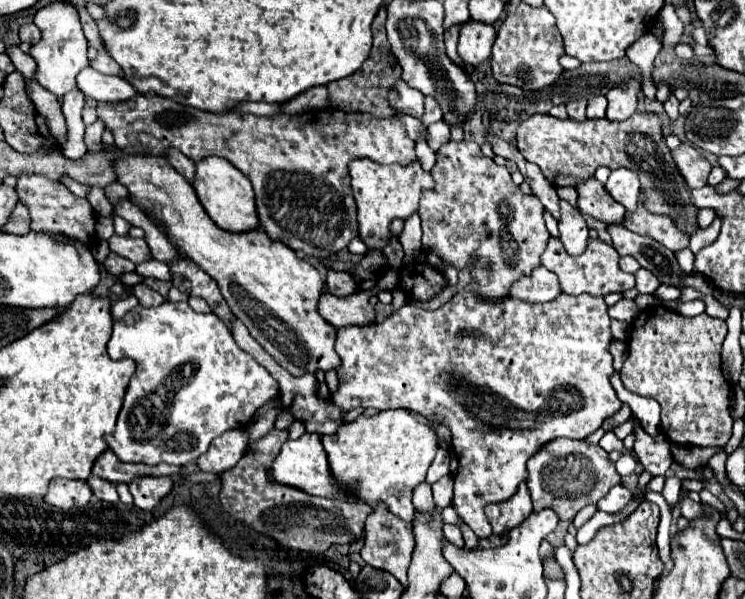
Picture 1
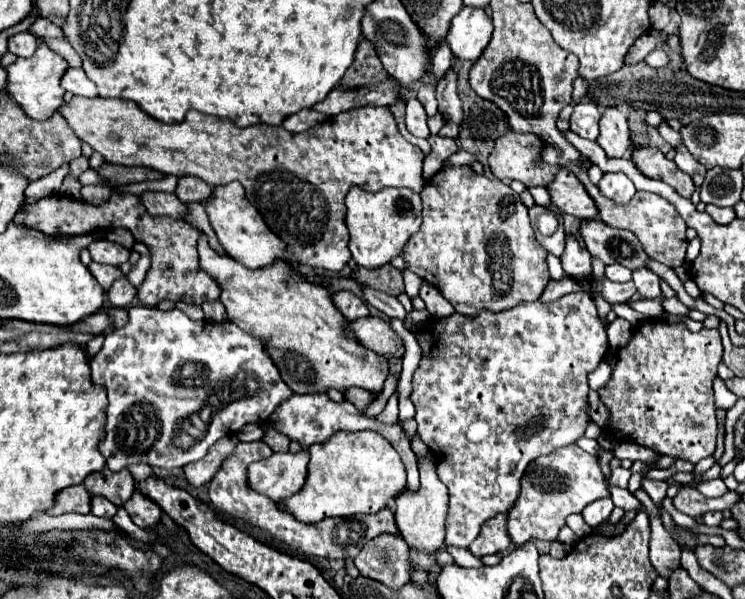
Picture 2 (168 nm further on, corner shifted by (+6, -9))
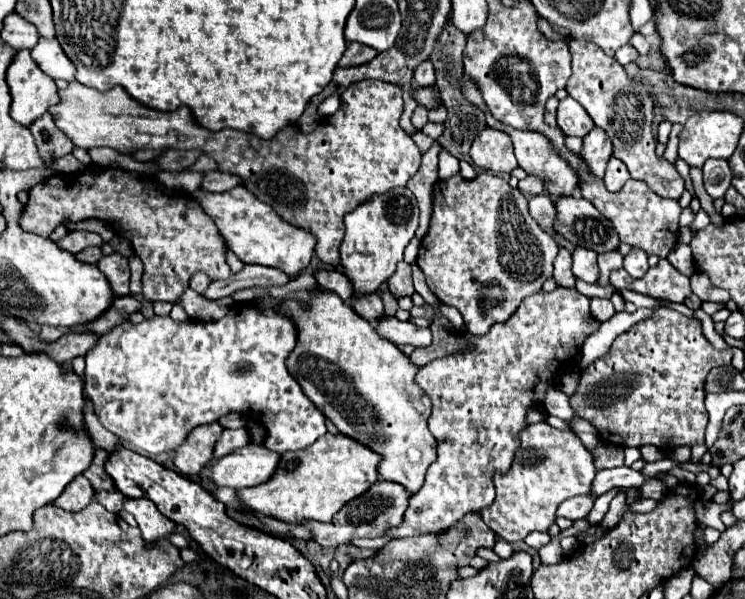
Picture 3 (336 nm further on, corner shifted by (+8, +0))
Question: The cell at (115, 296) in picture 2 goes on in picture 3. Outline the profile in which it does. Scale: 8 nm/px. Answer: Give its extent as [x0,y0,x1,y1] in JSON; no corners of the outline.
[96,253,130,295]

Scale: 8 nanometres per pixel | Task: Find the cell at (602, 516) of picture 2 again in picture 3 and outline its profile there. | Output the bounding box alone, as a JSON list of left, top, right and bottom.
[556,495,594,521]

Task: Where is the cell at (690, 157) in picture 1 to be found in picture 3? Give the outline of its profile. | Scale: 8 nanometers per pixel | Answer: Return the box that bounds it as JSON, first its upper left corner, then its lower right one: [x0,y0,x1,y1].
[566,39,684,199]

